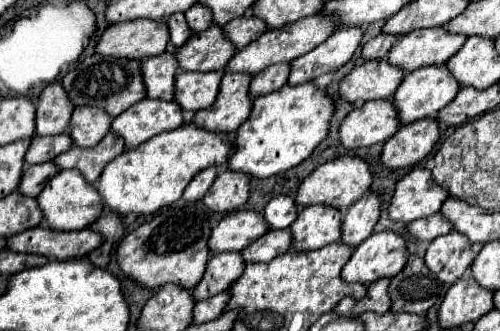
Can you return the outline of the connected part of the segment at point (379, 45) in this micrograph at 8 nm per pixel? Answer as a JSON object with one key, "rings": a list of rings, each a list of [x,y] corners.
{"rings":[[[378,34],[376,38],[372,38],[364,48],[362,48],[362,56],[364,58],[386,58],[392,44],[398,40],[400,36],[392,36],[392,34]]]}

